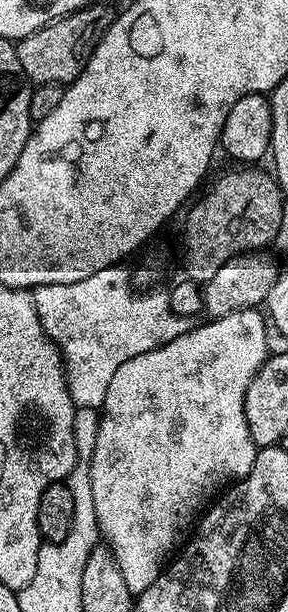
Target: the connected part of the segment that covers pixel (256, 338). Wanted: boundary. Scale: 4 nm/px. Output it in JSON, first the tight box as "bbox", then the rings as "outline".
{"bbox":[89,309,271,596],"outline":[[[260,309],[231,312],[231,316],[205,320],[202,326],[201,323],[194,325],[193,329],[180,334],[175,340],[151,352],[143,352],[143,356],[135,356],[135,360],[127,360],[127,364],[122,364],[115,371],[115,377],[112,378],[111,385],[107,388],[107,396],[99,411],[101,416],[99,437],[95,440],[95,452],[89,461],[91,464],[91,493],[95,496],[95,516],[101,529],[101,538],[115,552],[119,572],[123,572],[123,580],[127,580],[127,588],[135,596],[147,592],[147,588],[151,588],[151,584],[159,580],[161,571],[174,557],[175,551],[182,545],[183,539],[190,533],[191,527],[198,521],[202,511],[222,491],[232,486],[233,483],[240,482],[247,476],[247,472],[251,472],[251,464],[255,464],[255,456],[259,448],[251,440],[251,428],[247,428],[245,397],[251,380],[257,375],[259,368],[271,353],[269,334],[271,335],[271,330],[267,325],[266,315]]]}

